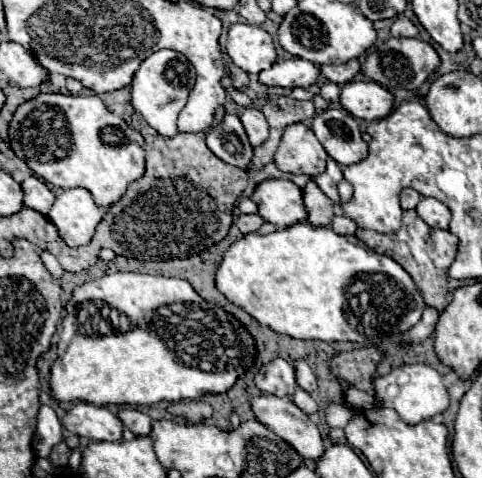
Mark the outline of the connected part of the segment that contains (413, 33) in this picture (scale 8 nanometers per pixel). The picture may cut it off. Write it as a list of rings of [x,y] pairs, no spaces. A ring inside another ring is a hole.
[[[397,17],[391,25],[391,37],[417,37],[419,29],[407,19],[407,17]]]

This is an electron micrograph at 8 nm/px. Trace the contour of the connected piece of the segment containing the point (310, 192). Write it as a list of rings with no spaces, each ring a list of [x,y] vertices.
[[[313,179],[303,187],[303,203],[307,209],[307,223],[313,227],[329,227],[333,217],[333,201],[317,187]]]

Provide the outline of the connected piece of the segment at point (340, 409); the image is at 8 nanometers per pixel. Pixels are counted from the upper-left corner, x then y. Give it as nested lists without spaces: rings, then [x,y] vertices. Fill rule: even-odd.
[[[345,403],[329,405],[325,413],[327,413],[325,415],[327,417],[327,425],[329,427],[341,427],[341,429],[355,417],[355,411],[349,405],[345,405]]]

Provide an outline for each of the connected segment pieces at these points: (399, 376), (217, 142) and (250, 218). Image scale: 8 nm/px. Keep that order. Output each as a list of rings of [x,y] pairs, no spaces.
[[[421,363],[403,365],[399,369],[393,369],[389,375],[377,377],[375,391],[377,391],[377,401],[383,407],[395,409],[403,419],[403,423],[407,425],[417,425],[425,419],[431,419],[437,413],[443,413],[449,407],[449,395],[447,395],[447,389],[443,387],[441,375],[433,367],[427,367]]]
[[[225,115],[217,127],[211,127],[207,133],[207,147],[221,161],[247,169],[253,157],[253,147],[245,135],[245,129],[237,115]]]
[[[239,215],[237,227],[241,233],[253,233],[263,225],[263,219],[259,215]]]

